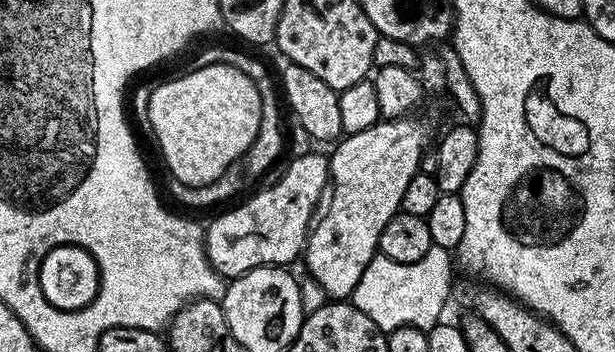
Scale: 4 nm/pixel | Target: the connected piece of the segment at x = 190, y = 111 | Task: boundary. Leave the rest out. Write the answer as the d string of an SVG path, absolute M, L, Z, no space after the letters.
M229 64L196 66L193 72L188 72L177 80L168 80L165 84L158 85L148 100L148 120L160 143L160 152L172 171L171 179L190 186L214 182L218 174L233 167L254 142L261 118L262 98L258 94L258 86L254 86L254 82L250 82L242 70Z

